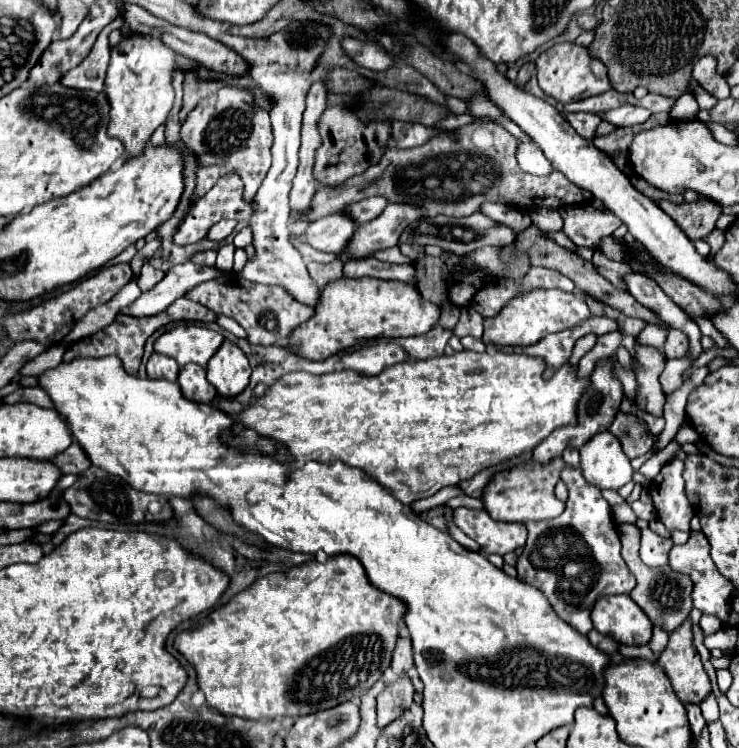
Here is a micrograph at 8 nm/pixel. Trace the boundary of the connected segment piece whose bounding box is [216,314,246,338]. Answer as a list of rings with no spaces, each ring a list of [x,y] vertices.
[[[218,314],[218,318],[216,318],[216,324],[218,324],[220,328],[224,328],[224,330],[232,332],[232,334],[234,334],[234,336],[238,336],[238,338],[246,338],[246,332],[240,328],[240,324],[238,324],[236,320],[228,318],[228,316],[222,316],[222,314]]]

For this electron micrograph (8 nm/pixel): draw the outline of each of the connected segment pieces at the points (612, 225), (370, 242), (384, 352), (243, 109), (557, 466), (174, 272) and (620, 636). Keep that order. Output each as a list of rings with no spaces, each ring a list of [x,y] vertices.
[[[590,204],[560,208],[560,216],[564,220],[566,236],[572,242],[590,248],[594,248],[602,236],[612,234],[620,226],[618,216],[614,216],[610,210],[600,212]]]
[[[388,204],[378,218],[356,228],[346,254],[350,258],[364,258],[376,250],[396,246],[400,232],[418,218],[422,218],[422,208],[410,208],[410,204]]]
[[[380,342],[372,346],[364,346],[352,354],[346,354],[342,358],[344,368],[350,368],[360,374],[380,374],[386,366],[394,366],[408,360],[408,352],[392,342]]]
[[[220,88],[216,94],[198,102],[198,106],[186,116],[186,122],[180,130],[182,144],[198,158],[198,186],[196,198],[206,194],[210,186],[216,184],[220,176],[234,170],[244,180],[244,198],[250,202],[260,188],[272,156],[272,124],[268,112],[262,108],[254,108],[254,100],[250,100],[250,92],[246,88]]]
[[[558,458],[554,460],[554,464],[548,466],[540,464],[518,466],[510,472],[496,474],[482,496],[486,512],[496,521],[520,522],[520,524],[558,518],[564,512],[564,502],[560,502],[554,494],[554,486],[560,480],[560,470],[562,470],[562,460]]]
[[[194,262],[176,264],[166,272],[166,276],[148,292],[142,292],[142,296],[130,306],[124,308],[124,314],[130,316],[152,316],[162,310],[166,310],[176,298],[190,292],[190,288],[214,280],[222,276],[224,272],[216,266],[198,266]]]
[[[602,596],[592,608],[594,628],[618,644],[644,646],[652,638],[652,624],[642,608],[628,596]]]

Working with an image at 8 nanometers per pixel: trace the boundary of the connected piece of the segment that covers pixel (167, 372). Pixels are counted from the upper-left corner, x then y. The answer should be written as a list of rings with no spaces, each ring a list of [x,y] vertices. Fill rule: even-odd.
[[[152,354],[148,364],[146,364],[146,370],[148,370],[148,378],[152,380],[170,380],[170,382],[176,382],[176,376],[180,372],[176,360],[168,358],[168,356],[162,356],[162,354]]]

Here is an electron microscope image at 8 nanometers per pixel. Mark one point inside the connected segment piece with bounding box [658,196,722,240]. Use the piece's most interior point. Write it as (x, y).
(697, 219)

